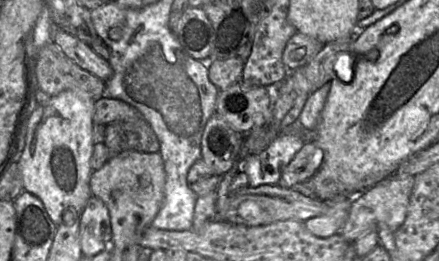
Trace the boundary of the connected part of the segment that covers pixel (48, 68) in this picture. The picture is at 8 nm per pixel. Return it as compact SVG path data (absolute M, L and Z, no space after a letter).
M55 43L39 50L36 77L39 88L50 97L65 90L85 91L95 101L104 95L105 81L79 67Z

